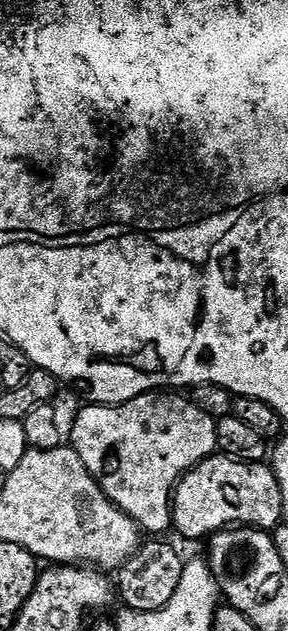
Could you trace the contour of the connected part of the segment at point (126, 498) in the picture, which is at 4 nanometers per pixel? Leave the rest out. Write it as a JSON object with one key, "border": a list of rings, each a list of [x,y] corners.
{"border":[[[158,389],[126,403],[85,405],[73,423],[71,446],[82,458],[83,465],[93,475],[107,498],[133,518],[142,532],[168,532],[173,525],[173,493],[177,490],[177,484],[192,467],[218,450],[217,419],[199,409],[184,394]]]}

